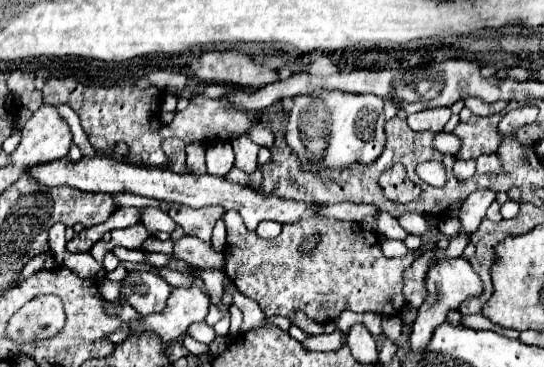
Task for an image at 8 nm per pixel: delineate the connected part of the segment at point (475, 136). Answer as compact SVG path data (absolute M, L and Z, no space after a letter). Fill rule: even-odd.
M509 102L507 108L495 116L487 116L487 118L479 118L479 116L471 116L467 122L459 122L457 128L453 130L453 134L463 142L459 154L455 158L479 158L481 154L493 154L499 148L499 142L503 140L503 136L499 134L499 122L503 118L503 114L507 114L513 108L519 108L519 102Z

